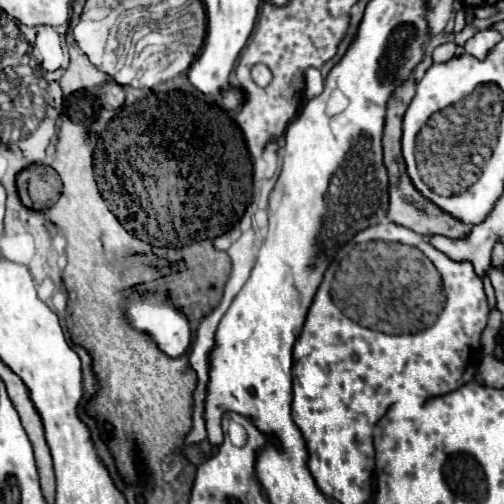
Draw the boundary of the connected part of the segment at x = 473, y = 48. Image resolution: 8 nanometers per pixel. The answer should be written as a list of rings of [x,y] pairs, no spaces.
[[[486,29],[486,31],[476,33],[472,39],[468,39],[466,45],[464,45],[464,49],[466,49],[468,53],[472,53],[474,57],[484,59],[486,53],[488,53],[500,39],[502,39],[502,35],[500,35],[498,31],[490,31],[490,29]]]

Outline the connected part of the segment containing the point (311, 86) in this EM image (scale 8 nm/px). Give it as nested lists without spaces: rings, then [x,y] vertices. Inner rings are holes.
[[[308,69],[306,71],[306,97],[308,99],[316,97],[318,93],[322,93],[322,87],[324,87],[322,73],[318,69]]]

